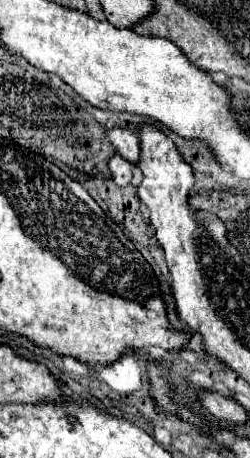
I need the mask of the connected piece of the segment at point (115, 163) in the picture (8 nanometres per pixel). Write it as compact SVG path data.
M114 155L110 159L108 167L110 167L110 173L112 173L112 181L118 187L126 187L130 183L130 179L132 179L132 167L134 167L130 161L122 159L120 155Z

